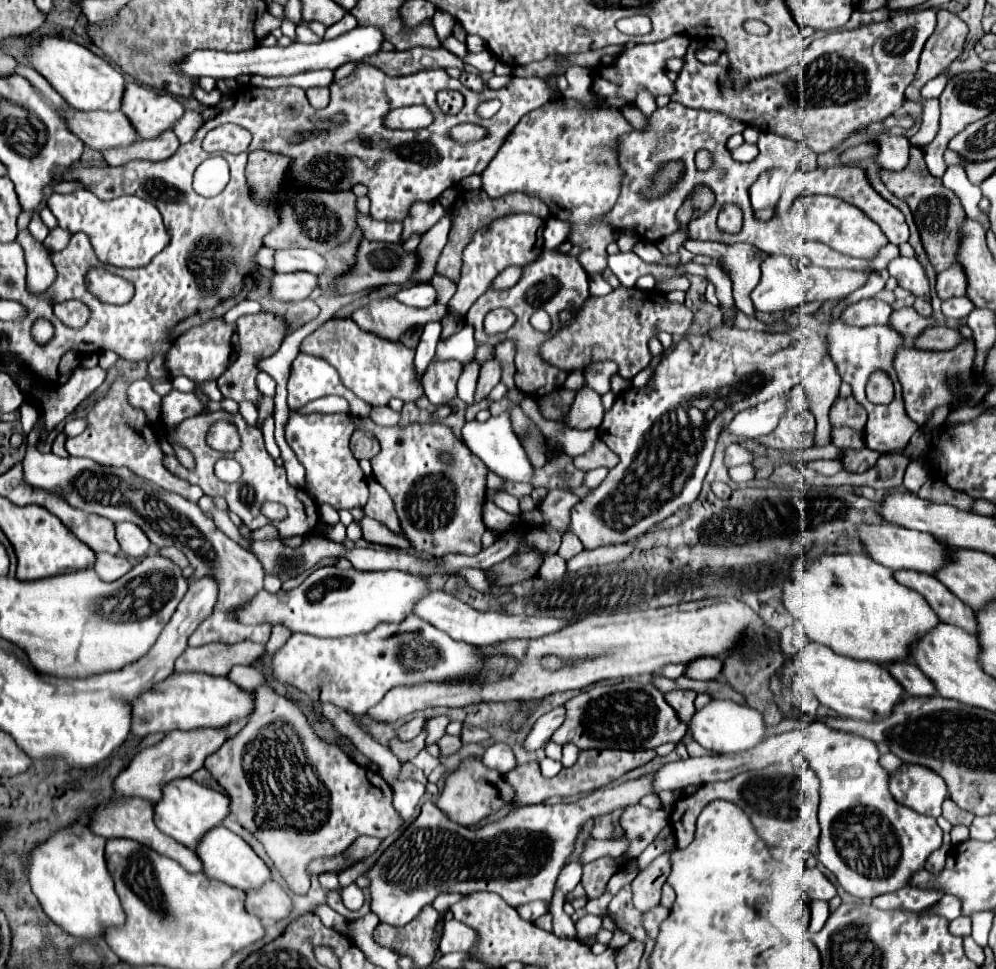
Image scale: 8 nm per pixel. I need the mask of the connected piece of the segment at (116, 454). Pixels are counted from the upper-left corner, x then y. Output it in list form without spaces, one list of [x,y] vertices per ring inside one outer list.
[[[116,381],[110,389],[110,393],[96,403],[96,407],[90,409],[90,413],[86,415],[86,419],[90,421],[90,427],[78,435],[78,437],[70,437],[66,441],[66,449],[70,455],[78,455],[78,457],[88,457],[94,459],[96,463],[102,465],[124,465],[128,467],[132,473],[136,473],[142,479],[148,479],[156,485],[160,485],[162,489],[174,491],[190,501],[198,501],[204,493],[200,487],[174,477],[164,465],[162,465],[162,449],[158,445],[158,439],[154,435],[154,431],[148,427],[146,417],[140,409],[134,409],[128,399],[126,399],[126,389],[128,385],[124,381]]]

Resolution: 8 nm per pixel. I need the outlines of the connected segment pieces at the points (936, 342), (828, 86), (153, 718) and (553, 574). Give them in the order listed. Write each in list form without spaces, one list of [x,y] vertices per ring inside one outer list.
[[[933,326],[920,333],[920,337],[914,339],[916,349],[926,349],[926,351],[950,351],[962,343],[962,336],[958,329],[946,326]]]
[[[924,9],[920,13],[914,13],[914,27],[906,27],[900,33],[894,31],[886,21],[872,23],[854,31],[834,31],[820,39],[814,39],[800,63],[792,65],[782,73],[752,81],[742,91],[734,91],[724,85],[726,69],[720,67],[718,63],[706,65],[696,61],[696,49],[700,49],[702,43],[690,41],[688,45],[690,61],[684,63],[680,77],[676,79],[676,95],[680,99],[672,99],[672,101],[680,101],[682,105],[692,109],[708,109],[708,111],[716,109],[760,131],[794,139],[798,143],[808,145],[816,153],[824,153],[836,147],[840,141],[844,141],[852,131],[866,127],[872,121],[882,121],[900,109],[904,101],[904,89],[908,87],[908,83],[912,83],[916,75],[918,57],[922,53],[926,39],[932,35],[934,27],[936,27],[936,11]]]
[[[172,671],[164,681],[152,685],[148,693],[136,697],[136,705],[132,705],[132,733],[144,739],[150,733],[170,733],[174,729],[196,729],[196,727],[228,727],[232,721],[248,717],[252,713],[252,699],[240,687],[236,687],[228,677],[212,677],[206,673],[178,673]]]
[[[548,555],[546,559],[544,559],[544,563],[542,563],[542,567],[540,567],[540,571],[538,571],[538,575],[542,577],[542,579],[558,579],[558,577],[562,577],[566,573],[566,561],[560,557],[560,555]]]

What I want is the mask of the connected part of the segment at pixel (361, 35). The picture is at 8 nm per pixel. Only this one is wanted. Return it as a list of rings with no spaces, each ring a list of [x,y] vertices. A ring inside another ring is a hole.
[[[356,27],[332,41],[320,41],[316,45],[302,45],[292,43],[288,47],[264,47],[258,45],[250,51],[240,53],[224,53],[224,51],[194,51],[190,57],[186,57],[176,69],[180,73],[186,73],[190,77],[214,77],[214,79],[236,79],[240,75],[262,75],[262,77],[280,77],[280,75],[296,75],[312,69],[338,69],[344,63],[350,61],[362,61],[382,49],[384,43],[384,31],[380,27]]]

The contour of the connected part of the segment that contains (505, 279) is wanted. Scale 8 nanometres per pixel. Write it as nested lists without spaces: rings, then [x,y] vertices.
[[[508,267],[508,269],[504,269],[504,271],[494,279],[492,289],[510,289],[510,287],[514,287],[514,285],[520,281],[522,273],[524,273],[522,267]]]

